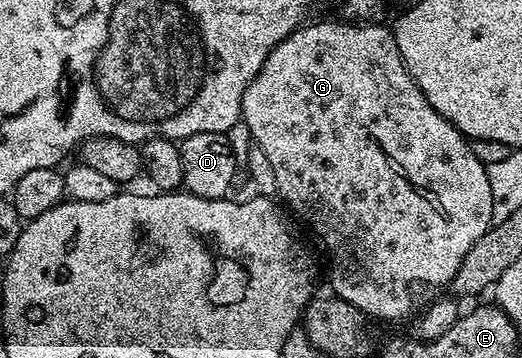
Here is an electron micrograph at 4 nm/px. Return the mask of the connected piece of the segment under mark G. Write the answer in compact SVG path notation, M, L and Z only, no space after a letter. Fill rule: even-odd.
M339 19L320 21L317 25L301 25L270 51L266 63L262 63L258 75L246 87L240 104L240 115L242 122L250 129L254 144L266 153L274 167L277 194L284 196L285 203L324 240L332 256L331 292L369 318L372 316L381 317L384 321L400 321L412 309L412 285L447 286L458 267L462 267L470 247L474 247L474 243L478 243L478 239L482 239L482 235L486 235L486 231L492 228L494 216L485 165L474 159L469 138L446 119L442 119L434 107L430 107L426 95L422 95L418 83L404 66L395 32L391 28L384 28L383 24L353 25Z

